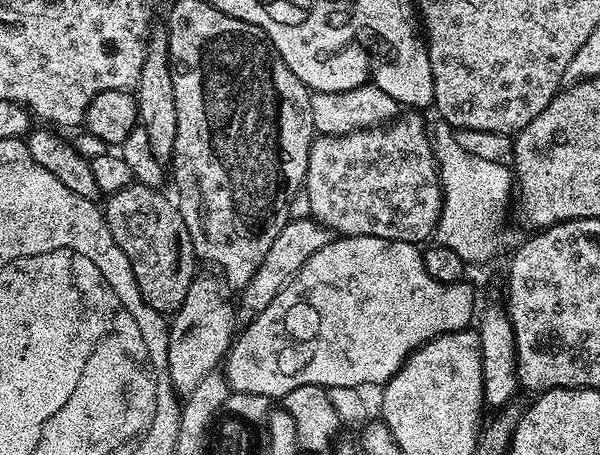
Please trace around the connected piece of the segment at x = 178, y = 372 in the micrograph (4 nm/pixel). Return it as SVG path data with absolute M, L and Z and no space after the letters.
M198 275L183 298L183 306L172 313L168 325L167 368L178 397L184 398L207 378L207 374L218 371L219 365L229 354L235 339L235 304L229 301L230 289L223 283L220 275Z

